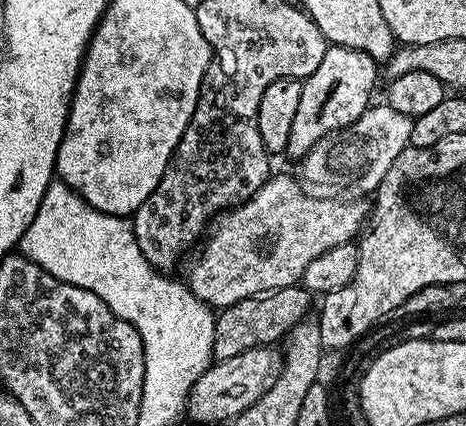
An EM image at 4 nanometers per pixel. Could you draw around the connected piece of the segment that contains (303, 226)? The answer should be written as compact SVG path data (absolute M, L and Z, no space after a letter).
M277 174L267 178L263 186L246 202L219 214L212 229L205 235L200 249L193 255L195 258L190 266L188 285L190 291L207 306L225 308L245 298L257 298L267 290L299 285L304 276L304 268L308 268L316 256L328 252L328 248L354 242L367 225L372 209L369 201L361 202L358 198L313 198L310 194L298 191L300 182L297 177L294 179L286 174Z

